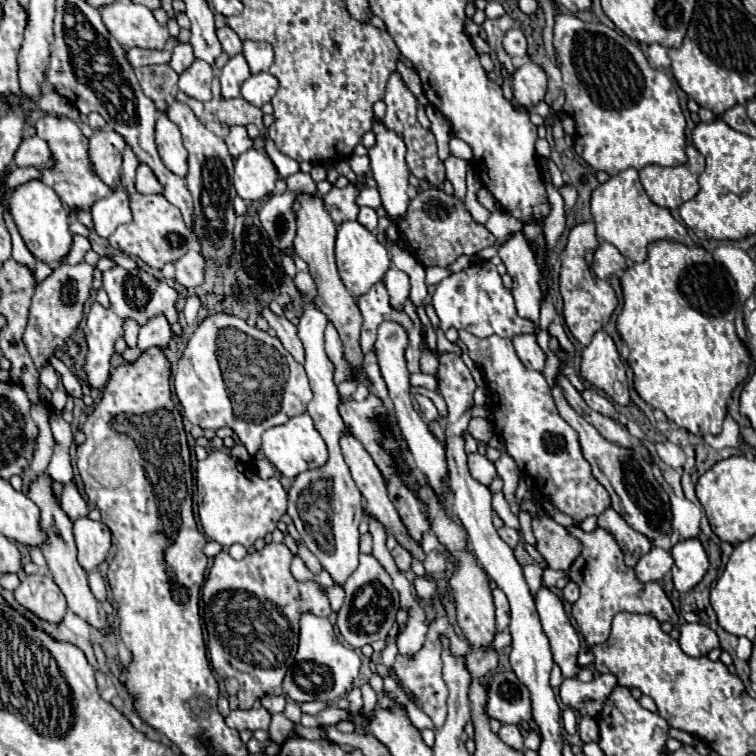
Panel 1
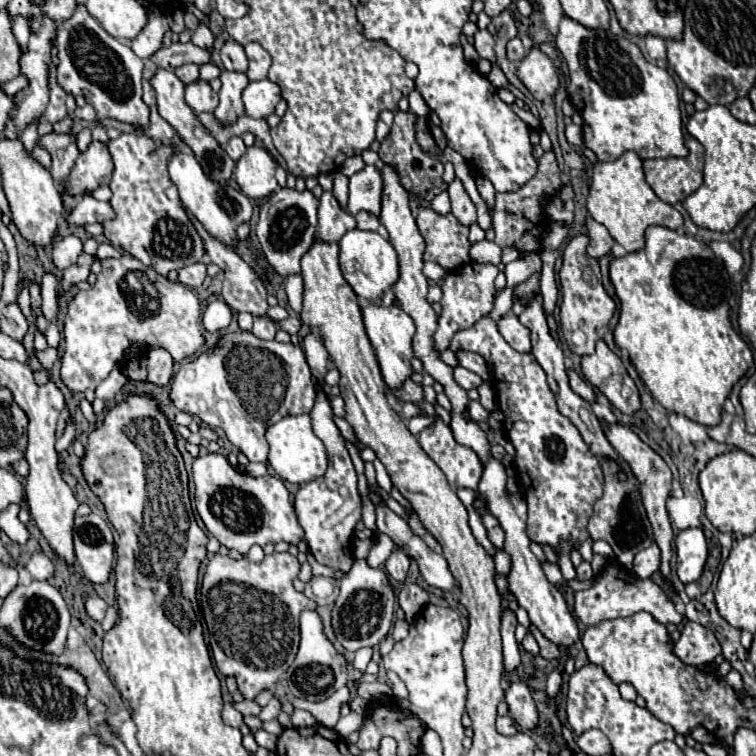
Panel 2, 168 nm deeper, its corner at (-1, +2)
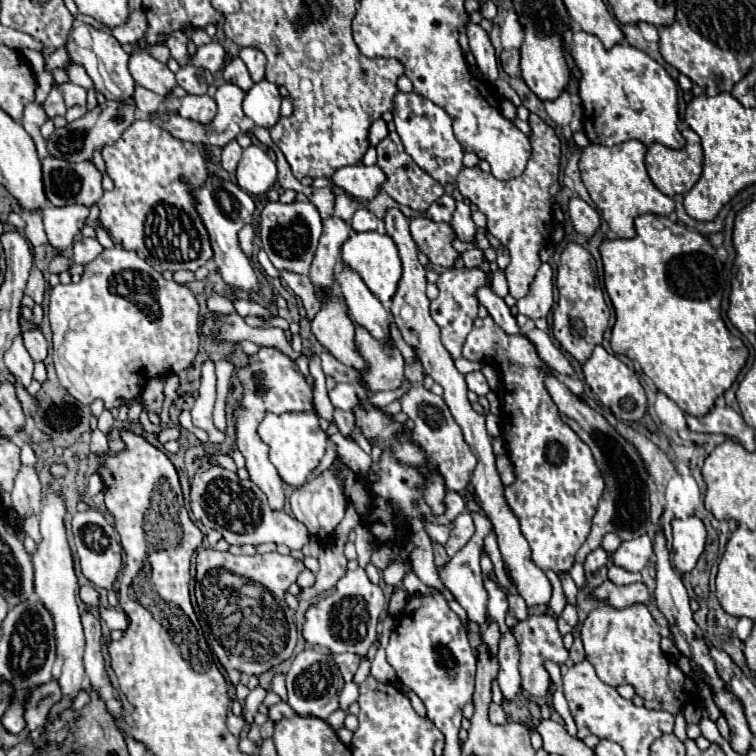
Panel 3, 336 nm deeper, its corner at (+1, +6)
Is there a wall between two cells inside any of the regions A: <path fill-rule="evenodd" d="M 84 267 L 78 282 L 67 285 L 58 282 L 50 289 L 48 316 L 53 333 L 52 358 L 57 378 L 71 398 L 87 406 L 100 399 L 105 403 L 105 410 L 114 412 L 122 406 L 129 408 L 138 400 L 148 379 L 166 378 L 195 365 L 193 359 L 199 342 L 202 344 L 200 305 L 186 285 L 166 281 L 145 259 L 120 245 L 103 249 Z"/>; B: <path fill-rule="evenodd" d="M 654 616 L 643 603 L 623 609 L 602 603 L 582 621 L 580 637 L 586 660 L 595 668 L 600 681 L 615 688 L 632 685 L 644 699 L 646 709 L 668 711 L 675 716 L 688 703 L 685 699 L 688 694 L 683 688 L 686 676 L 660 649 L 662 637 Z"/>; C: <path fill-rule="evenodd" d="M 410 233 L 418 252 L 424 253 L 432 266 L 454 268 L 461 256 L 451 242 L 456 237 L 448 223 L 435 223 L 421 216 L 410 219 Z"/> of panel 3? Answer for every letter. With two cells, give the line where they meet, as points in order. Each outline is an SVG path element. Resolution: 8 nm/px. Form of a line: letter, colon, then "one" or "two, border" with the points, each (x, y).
A: one
B: one
C: one

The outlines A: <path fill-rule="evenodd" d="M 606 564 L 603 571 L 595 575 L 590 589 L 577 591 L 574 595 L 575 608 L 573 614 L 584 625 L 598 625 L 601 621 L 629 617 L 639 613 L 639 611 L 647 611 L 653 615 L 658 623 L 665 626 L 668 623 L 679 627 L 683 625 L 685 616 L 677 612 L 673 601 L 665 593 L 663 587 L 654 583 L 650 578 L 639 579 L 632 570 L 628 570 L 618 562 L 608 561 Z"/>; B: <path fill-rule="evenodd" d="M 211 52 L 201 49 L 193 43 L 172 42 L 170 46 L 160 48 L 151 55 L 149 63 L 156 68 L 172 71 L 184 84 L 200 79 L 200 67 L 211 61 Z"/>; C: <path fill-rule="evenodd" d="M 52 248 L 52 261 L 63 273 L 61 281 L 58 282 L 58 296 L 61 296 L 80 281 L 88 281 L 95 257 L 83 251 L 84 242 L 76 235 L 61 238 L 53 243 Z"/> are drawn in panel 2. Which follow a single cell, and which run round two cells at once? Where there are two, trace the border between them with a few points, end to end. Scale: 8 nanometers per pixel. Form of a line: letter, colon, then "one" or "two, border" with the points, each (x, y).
A: one
B: two, border (198, 66), (194, 62), (185, 62), (172, 71)
C: two, border (84, 252), (73, 264), (62, 270)

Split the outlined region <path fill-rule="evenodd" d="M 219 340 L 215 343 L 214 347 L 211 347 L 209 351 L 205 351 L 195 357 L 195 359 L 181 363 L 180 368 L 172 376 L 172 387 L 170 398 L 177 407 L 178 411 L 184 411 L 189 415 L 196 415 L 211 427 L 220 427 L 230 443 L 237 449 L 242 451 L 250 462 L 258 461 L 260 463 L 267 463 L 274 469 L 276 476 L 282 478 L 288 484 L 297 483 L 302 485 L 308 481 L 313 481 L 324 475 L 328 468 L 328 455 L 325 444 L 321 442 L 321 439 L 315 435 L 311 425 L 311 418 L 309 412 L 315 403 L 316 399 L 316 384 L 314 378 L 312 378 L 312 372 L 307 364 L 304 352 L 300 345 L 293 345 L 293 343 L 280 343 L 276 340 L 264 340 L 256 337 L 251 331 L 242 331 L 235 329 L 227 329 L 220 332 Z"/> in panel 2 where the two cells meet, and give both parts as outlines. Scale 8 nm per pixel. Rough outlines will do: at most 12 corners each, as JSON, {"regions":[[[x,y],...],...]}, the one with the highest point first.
{"regions":[[[227,329],[172,376],[178,411],[267,463],[267,429],[309,414],[300,345]],[[310,415],[287,416],[265,435],[267,464],[302,485],[328,468]]]}

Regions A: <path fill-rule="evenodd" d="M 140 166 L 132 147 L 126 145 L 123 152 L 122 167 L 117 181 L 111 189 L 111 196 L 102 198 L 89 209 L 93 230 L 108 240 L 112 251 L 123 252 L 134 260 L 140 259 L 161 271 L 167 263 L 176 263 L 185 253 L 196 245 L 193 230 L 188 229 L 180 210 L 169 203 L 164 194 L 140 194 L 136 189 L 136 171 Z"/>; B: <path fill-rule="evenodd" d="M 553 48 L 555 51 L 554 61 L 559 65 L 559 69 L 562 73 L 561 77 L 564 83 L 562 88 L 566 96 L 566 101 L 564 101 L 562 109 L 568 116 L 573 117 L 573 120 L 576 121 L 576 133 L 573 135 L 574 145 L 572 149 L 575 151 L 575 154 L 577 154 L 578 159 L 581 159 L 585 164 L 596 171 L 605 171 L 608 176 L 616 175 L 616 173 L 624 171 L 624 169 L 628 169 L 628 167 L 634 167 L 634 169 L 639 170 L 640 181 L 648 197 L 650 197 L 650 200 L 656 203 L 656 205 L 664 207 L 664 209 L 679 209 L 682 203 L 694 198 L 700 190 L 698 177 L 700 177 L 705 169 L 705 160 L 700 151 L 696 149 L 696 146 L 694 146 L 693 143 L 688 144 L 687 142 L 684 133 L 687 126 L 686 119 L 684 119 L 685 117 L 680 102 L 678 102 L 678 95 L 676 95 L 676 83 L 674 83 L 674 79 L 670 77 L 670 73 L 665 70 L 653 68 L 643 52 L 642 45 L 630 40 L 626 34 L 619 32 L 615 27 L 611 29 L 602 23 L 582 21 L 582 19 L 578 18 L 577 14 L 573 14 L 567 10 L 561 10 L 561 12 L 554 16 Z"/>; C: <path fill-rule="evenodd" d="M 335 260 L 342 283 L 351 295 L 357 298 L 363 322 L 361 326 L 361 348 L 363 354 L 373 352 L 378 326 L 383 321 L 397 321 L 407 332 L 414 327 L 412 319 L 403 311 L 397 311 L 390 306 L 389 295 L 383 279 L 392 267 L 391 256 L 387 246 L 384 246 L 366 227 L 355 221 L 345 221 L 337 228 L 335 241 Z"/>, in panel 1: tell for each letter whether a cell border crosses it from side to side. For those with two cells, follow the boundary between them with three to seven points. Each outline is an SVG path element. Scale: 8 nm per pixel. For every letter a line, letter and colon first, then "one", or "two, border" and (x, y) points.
A: two, border (113, 190), (117, 187), (124, 190), (131, 219), (120, 224), (106, 238)
B: two, border (688, 144), (684, 148), (687, 159), (683, 163), (675, 165), (652, 163), (639, 170)
C: two, border (382, 282), (373, 285), (362, 296), (356, 297)

